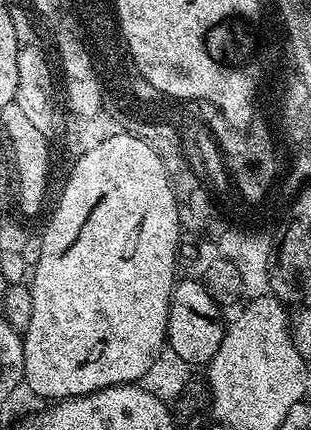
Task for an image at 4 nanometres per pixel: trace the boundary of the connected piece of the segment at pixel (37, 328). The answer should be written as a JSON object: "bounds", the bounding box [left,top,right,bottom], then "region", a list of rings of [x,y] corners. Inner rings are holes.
{"bounds":[23,134,181,401],"region":[[[132,134],[109,136],[97,142],[77,159],[81,165],[74,171],[73,179],[66,181],[66,187],[55,200],[53,216],[41,235],[41,252],[37,255],[37,268],[33,271],[33,308],[31,325],[23,333],[25,341],[25,378],[24,386],[30,387],[35,394],[45,401],[74,399],[80,395],[90,395],[92,391],[102,391],[108,387],[118,387],[120,383],[141,381],[155,361],[158,351],[166,346],[165,330],[169,316],[169,302],[173,296],[174,275],[178,267],[176,245],[181,239],[180,217],[175,203],[175,193],[169,184],[163,161],[155,157],[151,145],[139,141]]]}

